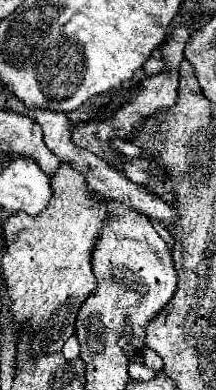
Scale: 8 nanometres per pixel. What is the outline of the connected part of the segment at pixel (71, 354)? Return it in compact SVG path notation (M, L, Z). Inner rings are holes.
M73 335L73 337L69 337L69 339L65 341L65 345L63 345L61 353L63 353L63 357L65 357L65 359L75 359L75 357L79 355L79 343L77 343L75 335Z

